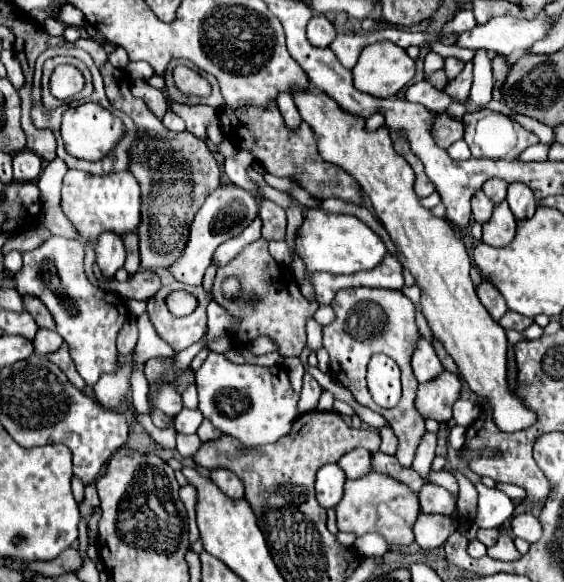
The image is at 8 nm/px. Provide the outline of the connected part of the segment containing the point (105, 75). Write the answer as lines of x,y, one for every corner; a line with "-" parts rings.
82,37
76,41
76,47
86,49
94,63
98,65
108,101
112,107
124,111
130,115
140,133
144,133
142,141
136,145
132,151
132,165
130,171
136,177
136,181
142,187
142,223
138,227
138,237
140,237
140,261
142,269
154,269
154,267
168,267
174,259
180,257
186,241
188,241
188,231
190,223
208,197
208,193
216,191
220,187
220,169
218,163
208,149
208,145
196,137
190,131
174,133
162,125
160,119
156,119
144,105
142,99
136,99
130,93
130,83
128,83
128,73
124,69
114,67
108,61
106,51
102,49
100,43
96,43
90,37

